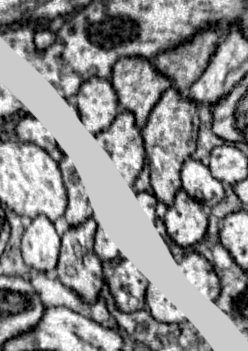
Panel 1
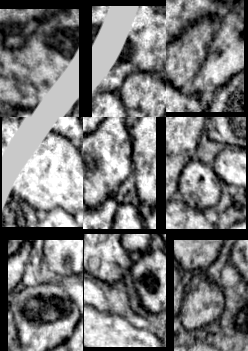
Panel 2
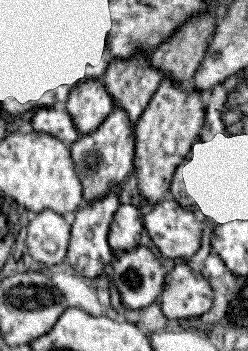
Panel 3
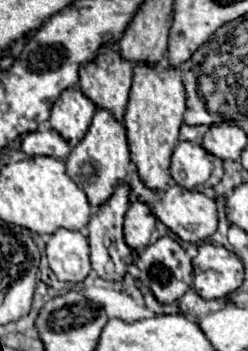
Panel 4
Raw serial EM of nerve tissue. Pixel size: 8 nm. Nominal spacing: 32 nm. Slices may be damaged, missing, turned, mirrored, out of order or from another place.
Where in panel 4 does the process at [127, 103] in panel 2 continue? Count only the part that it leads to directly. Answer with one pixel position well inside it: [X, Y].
[107, 81]

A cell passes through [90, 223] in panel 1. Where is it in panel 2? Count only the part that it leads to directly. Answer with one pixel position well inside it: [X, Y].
[102, 242]

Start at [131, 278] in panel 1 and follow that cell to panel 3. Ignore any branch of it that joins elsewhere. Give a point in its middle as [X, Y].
[139, 276]

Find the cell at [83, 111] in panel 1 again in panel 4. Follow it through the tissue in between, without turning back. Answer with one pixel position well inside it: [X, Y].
[73, 113]

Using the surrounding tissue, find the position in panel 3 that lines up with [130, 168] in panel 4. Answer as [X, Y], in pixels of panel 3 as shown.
[132, 170]

